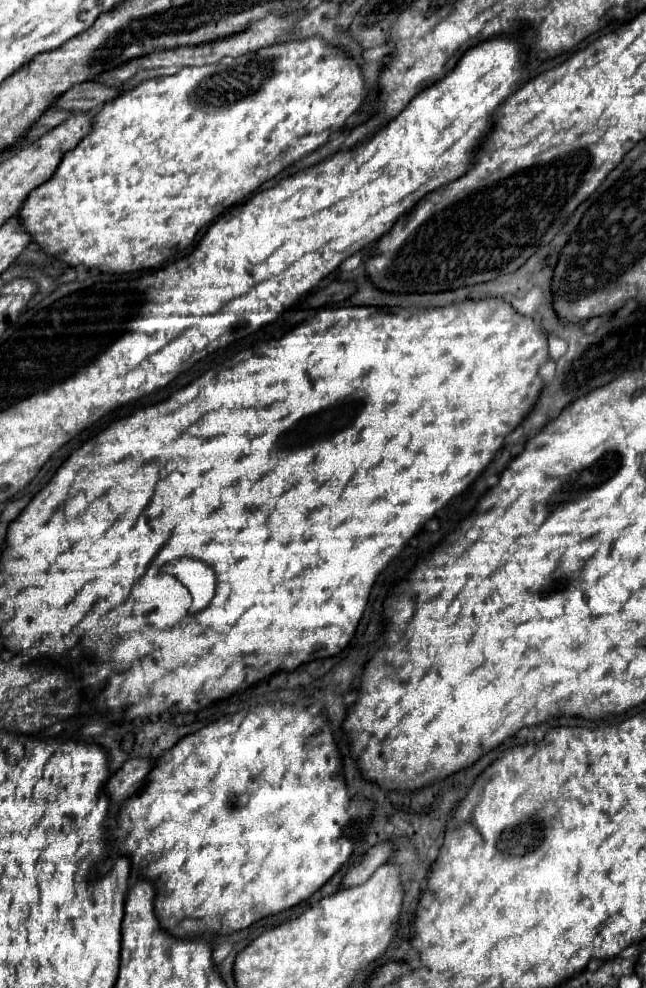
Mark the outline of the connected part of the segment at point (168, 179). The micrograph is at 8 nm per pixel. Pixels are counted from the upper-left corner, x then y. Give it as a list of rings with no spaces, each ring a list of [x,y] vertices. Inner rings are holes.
[[[313,36],[305,40],[289,40],[289,42],[261,48],[257,52],[247,52],[237,58],[223,58],[217,64],[181,68],[181,72],[173,76],[159,76],[159,78],[143,80],[135,88],[123,92],[123,96],[117,96],[117,100],[111,100],[109,104],[105,104],[95,114],[93,132],[87,134],[73,150],[69,150],[63,156],[55,174],[45,184],[41,184],[29,194],[29,198],[19,210],[21,222],[31,232],[33,242],[41,244],[41,248],[47,254],[63,258],[71,266],[85,264],[89,270],[99,268],[101,272],[135,272],[141,268],[157,268],[163,262],[191,248],[195,244],[197,234],[203,228],[207,228],[215,218],[219,218],[223,212],[238,204],[239,201],[244,201],[263,182],[275,178],[281,170],[285,170],[293,162],[321,148],[329,140],[331,132],[341,130],[347,118],[361,108],[365,96],[367,96],[367,86],[365,86],[361,66],[347,52],[347,48],[331,46],[321,36]]]

